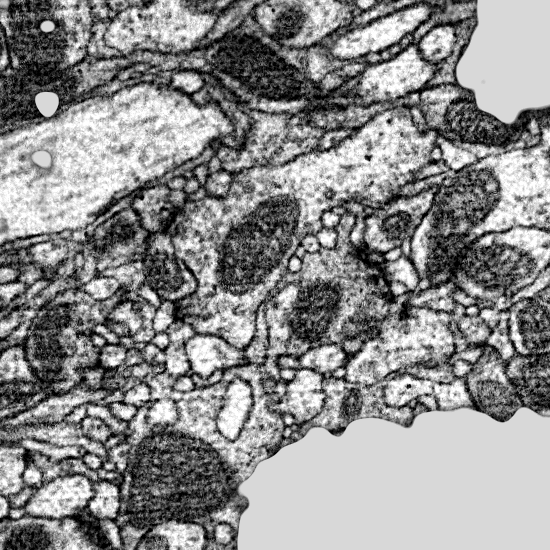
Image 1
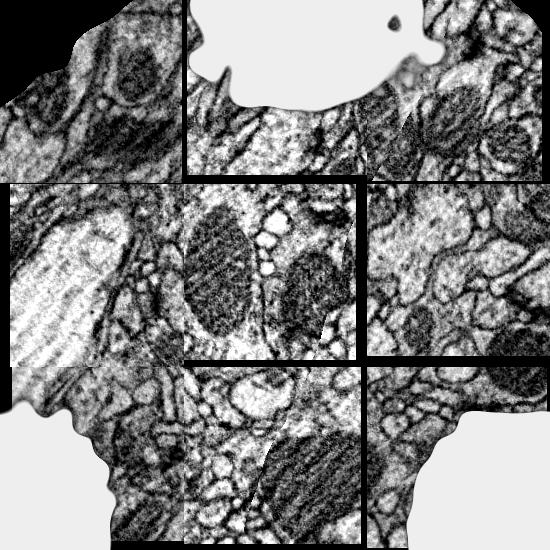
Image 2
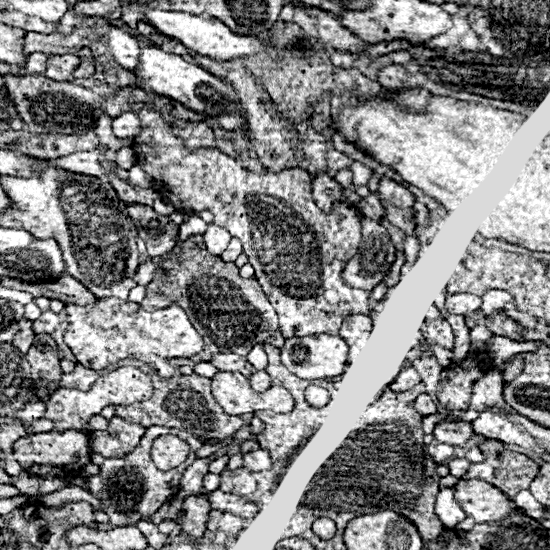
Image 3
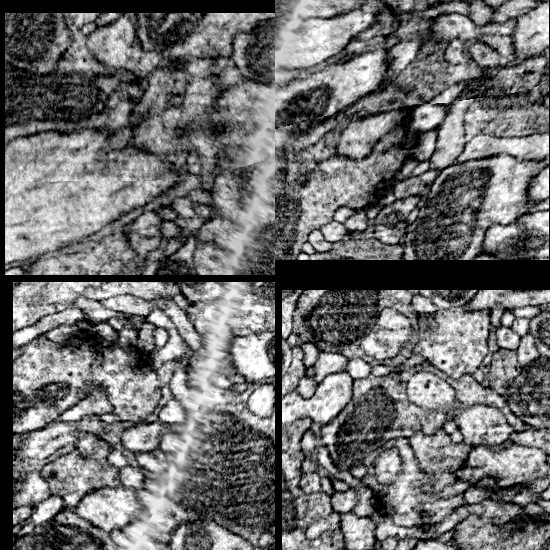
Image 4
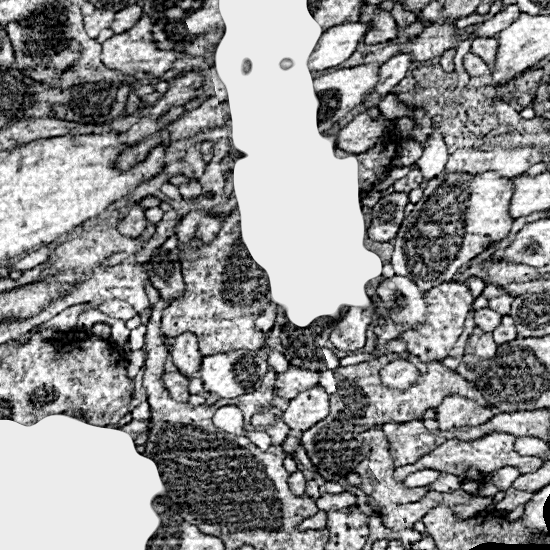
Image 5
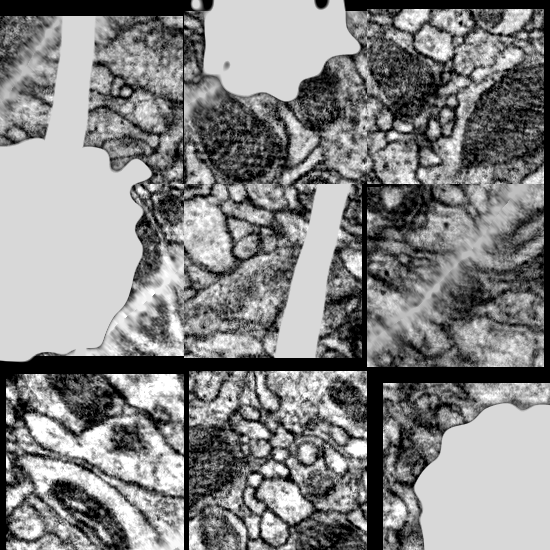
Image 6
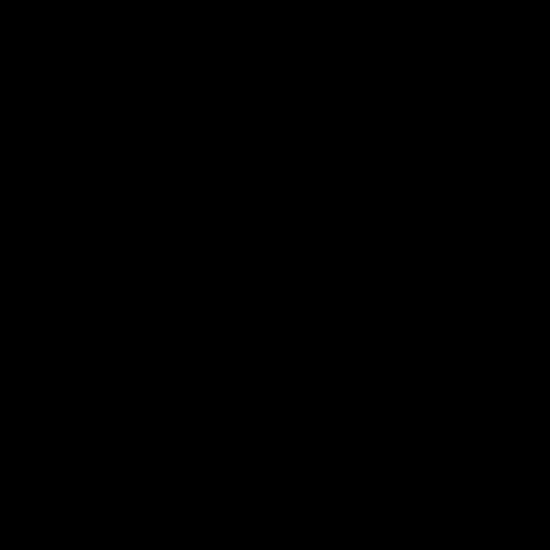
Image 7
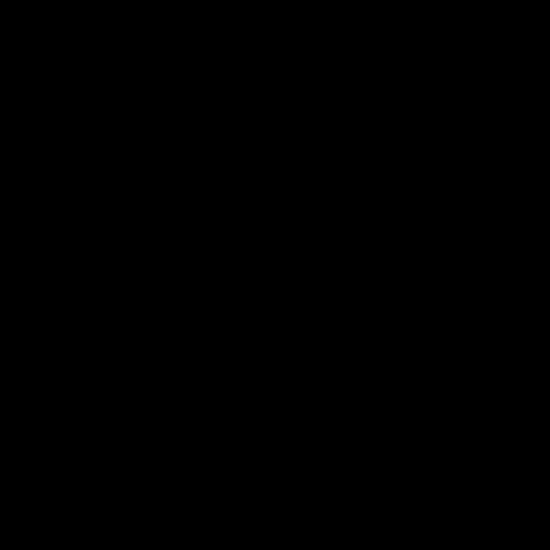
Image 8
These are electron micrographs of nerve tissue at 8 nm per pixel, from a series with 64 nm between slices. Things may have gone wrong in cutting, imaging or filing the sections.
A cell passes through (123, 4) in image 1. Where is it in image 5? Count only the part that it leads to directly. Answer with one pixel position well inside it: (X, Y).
(99, 20)

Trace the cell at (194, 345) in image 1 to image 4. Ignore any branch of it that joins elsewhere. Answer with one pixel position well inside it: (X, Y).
(264, 353)

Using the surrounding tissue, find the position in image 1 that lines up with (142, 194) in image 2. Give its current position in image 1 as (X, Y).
(227, 119)

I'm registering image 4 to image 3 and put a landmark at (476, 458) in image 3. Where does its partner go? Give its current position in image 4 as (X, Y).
(109, 464)

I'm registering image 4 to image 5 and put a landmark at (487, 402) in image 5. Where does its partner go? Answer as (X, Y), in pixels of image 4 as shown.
(513, 418)

